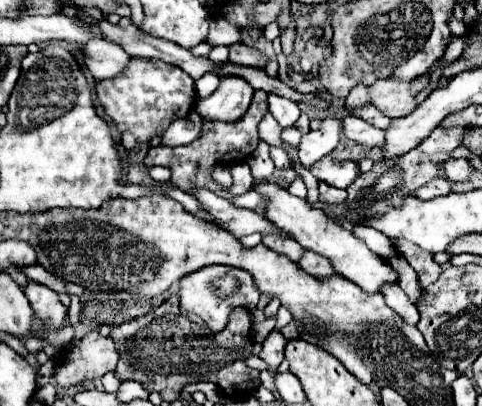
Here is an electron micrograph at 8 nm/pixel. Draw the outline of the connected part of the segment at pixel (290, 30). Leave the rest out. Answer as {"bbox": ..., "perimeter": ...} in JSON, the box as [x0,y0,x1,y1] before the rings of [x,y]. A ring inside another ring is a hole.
{"bbox":[281,19,295,55],"perimeter":[[[291,19],[289,25],[281,33],[282,52],[285,55],[291,55],[293,53],[293,41],[295,41],[295,21]]]}

